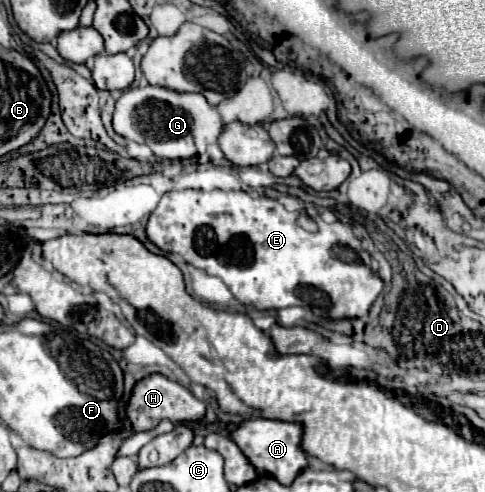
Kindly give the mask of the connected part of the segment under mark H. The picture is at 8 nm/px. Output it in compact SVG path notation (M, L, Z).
M150 374L134 384L124 414L130 420L134 432L148 432L154 430L162 420L170 420L174 424L200 420L206 414L206 404L194 398L194 394L188 388L180 386L178 382L172 382L162 374Z

